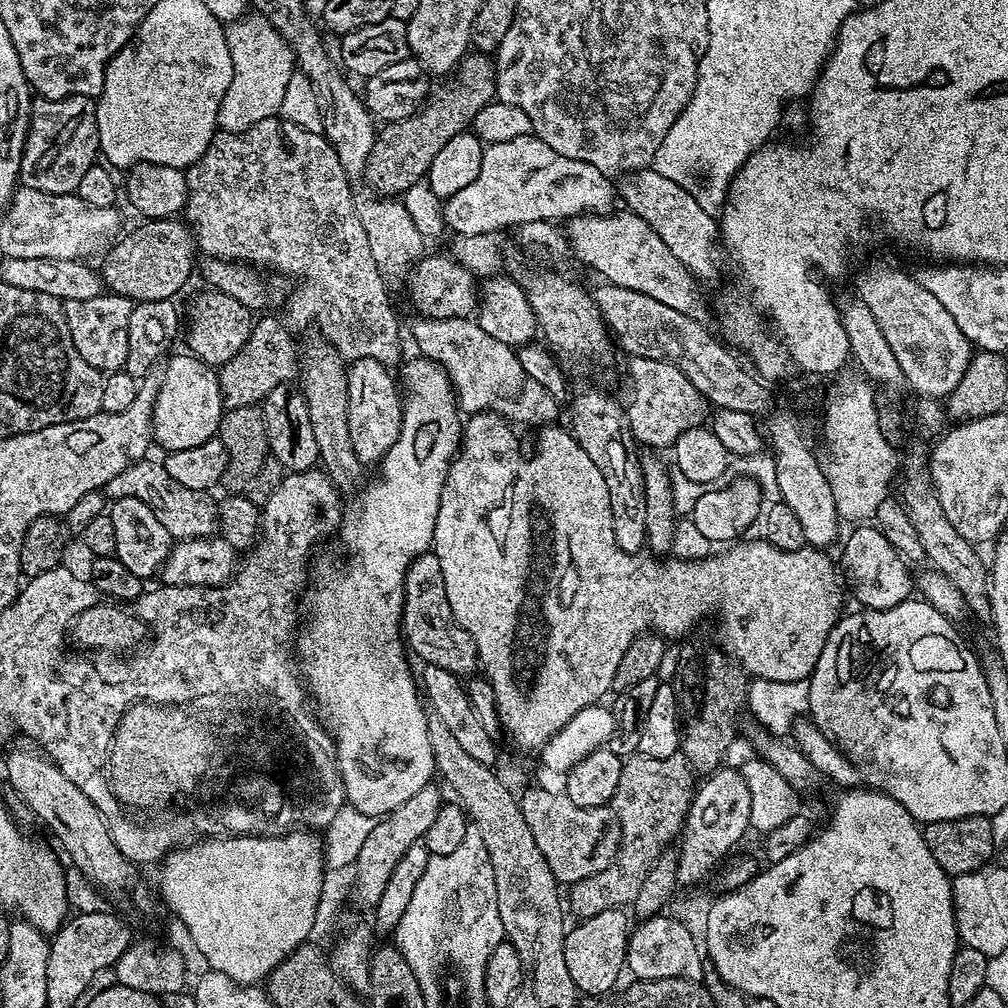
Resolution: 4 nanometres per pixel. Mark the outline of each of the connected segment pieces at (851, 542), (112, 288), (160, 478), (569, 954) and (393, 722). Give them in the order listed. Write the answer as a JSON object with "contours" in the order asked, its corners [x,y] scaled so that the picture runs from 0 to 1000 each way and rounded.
{"contours":[[[[857,518],[849,524],[841,532],[841,537],[837,540],[837,563],[835,560],[835,567],[839,572],[840,582],[849,590],[850,600],[856,601],[858,604],[866,603],[867,605],[880,605],[894,599],[896,595],[902,594],[907,587],[907,567],[903,564],[902,557],[891,550],[891,546],[887,546],[887,542],[883,542],[883,538],[879,538],[879,530],[875,530],[873,525],[864,519]]],[[[168,216],[165,218],[144,217],[142,221],[143,223],[141,223],[140,226],[133,227],[128,234],[126,234],[126,232],[120,233],[118,237],[114,239],[114,242],[106,249],[105,253],[107,253],[107,255],[104,256],[103,263],[98,263],[97,266],[99,275],[103,277],[104,287],[113,294],[124,294],[126,298],[132,300],[138,300],[141,298],[171,298],[172,296],[175,296],[175,293],[177,293],[179,289],[182,288],[183,281],[189,276],[190,270],[192,274],[192,267],[196,262],[196,257],[194,258],[194,254],[196,255],[196,243],[193,233],[191,233],[189,225],[188,225],[188,223],[179,216]]],[[[151,455],[137,456],[134,460],[125,462],[125,466],[121,466],[121,470],[113,470],[113,474],[109,474],[109,478],[105,481],[106,495],[112,497],[120,496],[121,494],[137,494],[141,498],[145,498],[145,502],[149,502],[149,506],[153,506],[153,510],[157,510],[157,518],[161,518],[161,522],[165,522],[165,526],[171,531],[172,537],[191,536],[201,532],[215,531],[215,497],[213,495],[210,497],[206,488],[188,486],[188,482],[181,482],[181,478],[176,478],[174,474],[169,474],[169,470],[165,470],[163,461],[158,455]]],[[[620,902],[599,903],[584,912],[574,914],[561,926],[562,958],[574,985],[595,988],[605,983],[620,965],[623,952],[623,933],[626,929],[624,906]]],[[[424,355],[412,356],[400,362],[399,381],[403,392],[399,397],[399,427],[395,438],[391,438],[379,457],[381,472],[370,480],[362,479],[353,501],[344,505],[339,533],[345,543],[345,553],[334,567],[314,569],[313,584],[305,588],[306,624],[297,628],[292,639],[300,656],[305,686],[311,691],[313,689],[312,702],[316,717],[333,736],[335,770],[338,775],[341,773],[339,781],[344,797],[359,808],[374,812],[384,810],[395,804],[399,796],[411,792],[415,784],[430,777],[433,766],[431,744],[427,742],[425,706],[415,686],[414,672],[413,675],[409,672],[409,663],[405,660],[407,647],[399,630],[399,616],[405,564],[419,549],[428,545],[438,482],[458,439],[458,409],[452,399],[448,376],[440,364]]]]}

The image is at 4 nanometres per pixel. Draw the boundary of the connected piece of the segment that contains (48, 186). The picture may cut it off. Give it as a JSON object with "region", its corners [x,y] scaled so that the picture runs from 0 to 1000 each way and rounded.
{"region":[[[70,95],[46,99],[33,98],[32,116],[28,122],[28,136],[20,162],[19,182],[30,188],[42,188],[46,192],[70,194],[85,169],[96,162],[97,117],[95,99],[90,95]]]}

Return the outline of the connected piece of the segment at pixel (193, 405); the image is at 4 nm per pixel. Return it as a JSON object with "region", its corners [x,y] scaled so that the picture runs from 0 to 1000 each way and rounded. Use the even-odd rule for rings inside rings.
{"region":[[[182,352],[162,362],[161,383],[151,408],[151,431],[164,449],[188,446],[188,442],[200,442],[200,438],[211,436],[224,408],[215,366],[194,353]]]}

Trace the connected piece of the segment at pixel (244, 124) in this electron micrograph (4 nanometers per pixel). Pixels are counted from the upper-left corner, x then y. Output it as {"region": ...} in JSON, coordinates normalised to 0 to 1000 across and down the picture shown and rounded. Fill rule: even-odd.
{"region":[[[243,14],[225,25],[228,58],[232,62],[232,77],[228,81],[228,89],[218,102],[216,124],[223,131],[243,131],[256,121],[275,114],[280,105],[280,97],[284,97],[284,85],[288,85],[288,77],[292,70],[292,53],[289,44],[265,19],[257,14]]]}

